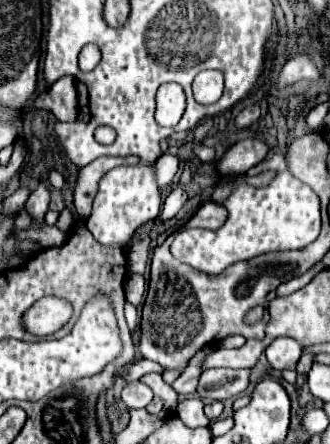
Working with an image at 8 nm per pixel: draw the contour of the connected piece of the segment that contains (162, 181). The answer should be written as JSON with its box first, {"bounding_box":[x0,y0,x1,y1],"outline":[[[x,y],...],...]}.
{"bounding_box":[153,155,179,187],"outline":[[[163,155],[153,163],[153,171],[155,171],[155,179],[157,179],[157,185],[159,187],[167,187],[171,185],[175,173],[177,173],[177,167],[179,167],[179,159],[175,157],[175,161],[167,161],[167,167],[163,167]]]}

